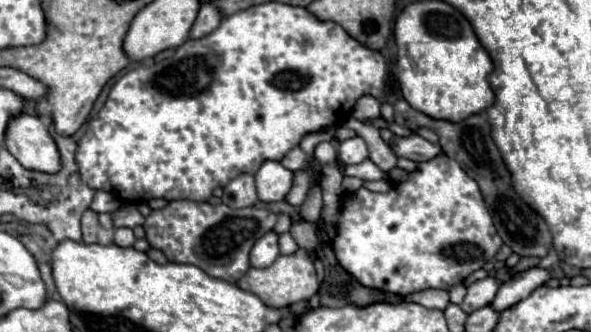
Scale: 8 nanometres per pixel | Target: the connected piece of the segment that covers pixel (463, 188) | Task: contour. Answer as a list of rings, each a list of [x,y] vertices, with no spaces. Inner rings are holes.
[[[436,156],[428,162],[420,162],[406,182],[396,182],[384,194],[360,188],[354,194],[346,194],[340,210],[338,236],[332,242],[332,250],[340,266],[352,274],[362,286],[376,288],[406,296],[412,292],[438,288],[450,290],[460,284],[468,274],[482,268],[486,260],[494,260],[502,246],[490,214],[478,190],[478,184],[460,168],[460,164],[448,156]]]

